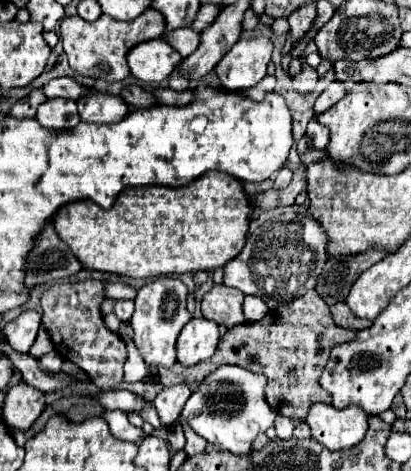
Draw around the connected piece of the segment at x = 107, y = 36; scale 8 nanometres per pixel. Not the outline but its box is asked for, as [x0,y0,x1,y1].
[59,8,165,82]

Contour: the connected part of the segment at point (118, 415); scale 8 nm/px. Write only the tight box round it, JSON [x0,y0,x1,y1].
[101,410,143,442]

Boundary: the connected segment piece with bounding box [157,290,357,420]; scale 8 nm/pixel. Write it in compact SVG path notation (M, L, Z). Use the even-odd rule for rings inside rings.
M309 290L291 304L283 304L277 310L267 312L259 322L245 322L227 330L219 340L217 352L207 362L191 368L185 368L177 362L173 368L159 368L157 374L163 386L187 384L193 392L201 384L201 378L209 376L213 370L217 370L217 366L235 364L267 378L265 400L269 406L273 406L273 410L277 410L281 416L303 420L311 404L331 402L331 394L319 384L321 372L329 360L331 348L341 342L349 342L355 336L357 332L339 328L331 318L329 306L317 296L315 290Z

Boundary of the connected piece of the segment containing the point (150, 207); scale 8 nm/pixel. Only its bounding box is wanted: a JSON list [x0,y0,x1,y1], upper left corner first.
[53,172,251,278]

